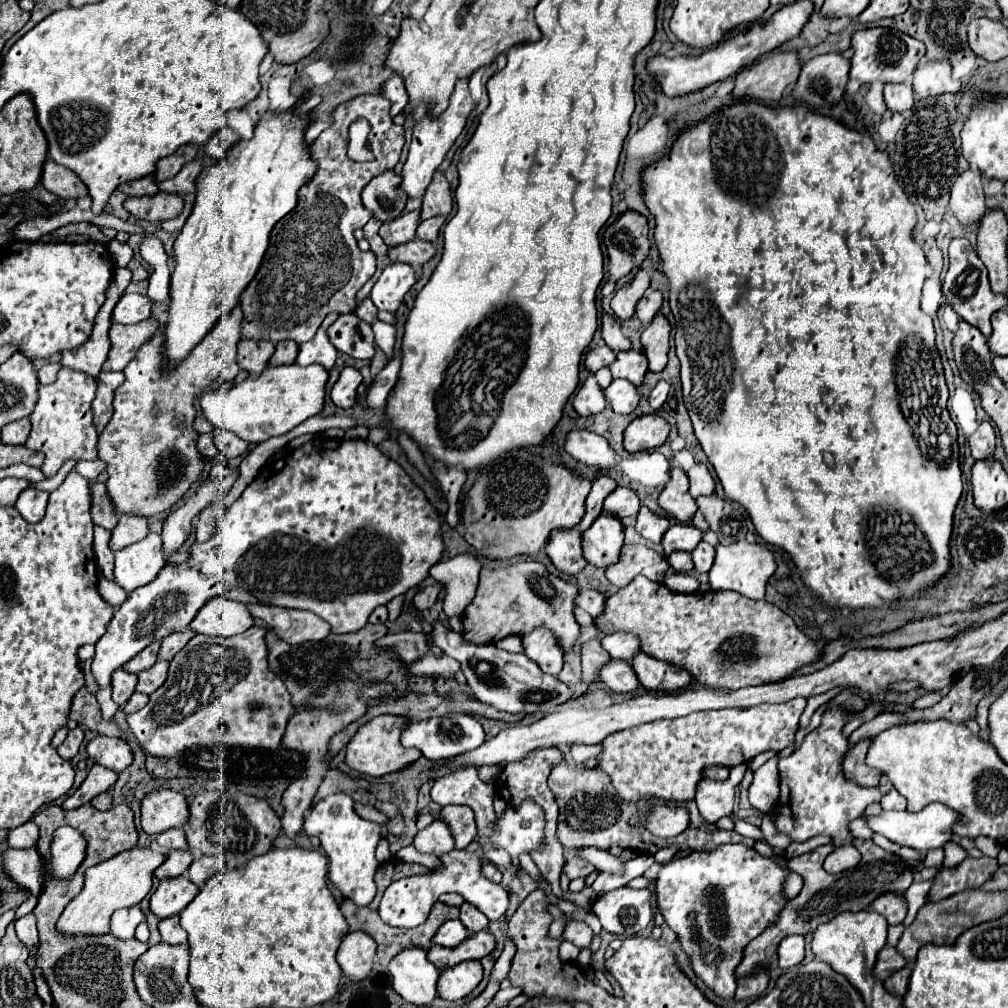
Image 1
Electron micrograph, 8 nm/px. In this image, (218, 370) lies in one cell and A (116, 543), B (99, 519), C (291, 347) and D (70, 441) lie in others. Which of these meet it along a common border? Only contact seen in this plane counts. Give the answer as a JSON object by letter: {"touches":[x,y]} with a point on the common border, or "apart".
{"A":{"touches":[135,515]},"B":{"touches":[111,499]},"C":"apart","D":{"touches":[96,446]}}

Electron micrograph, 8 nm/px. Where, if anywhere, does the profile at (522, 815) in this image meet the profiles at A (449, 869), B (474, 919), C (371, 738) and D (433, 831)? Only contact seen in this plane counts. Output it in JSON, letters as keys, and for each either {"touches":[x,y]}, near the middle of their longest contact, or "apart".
{"A":"apart","B":"apart","C":"apart","D":"apart"}

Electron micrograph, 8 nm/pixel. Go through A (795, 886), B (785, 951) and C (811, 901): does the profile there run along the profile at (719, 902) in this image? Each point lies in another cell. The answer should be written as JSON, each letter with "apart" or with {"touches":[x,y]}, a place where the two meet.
{"A":{"touches":[784,885]},"B":"apart","C":{"touches":[756,937]}}

